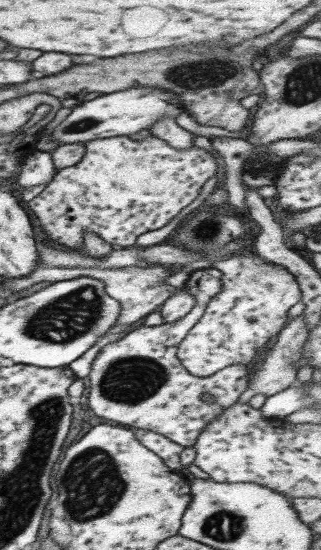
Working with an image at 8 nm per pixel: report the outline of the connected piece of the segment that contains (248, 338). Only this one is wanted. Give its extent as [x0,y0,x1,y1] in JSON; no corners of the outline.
[176,253,301,376]

